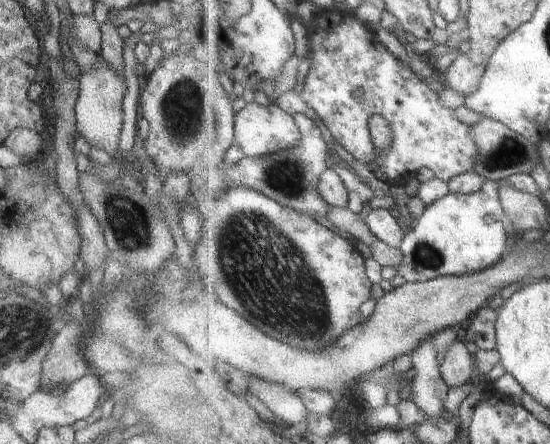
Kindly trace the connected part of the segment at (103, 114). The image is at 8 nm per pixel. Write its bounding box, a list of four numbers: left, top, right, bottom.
[75,58,126,156]

